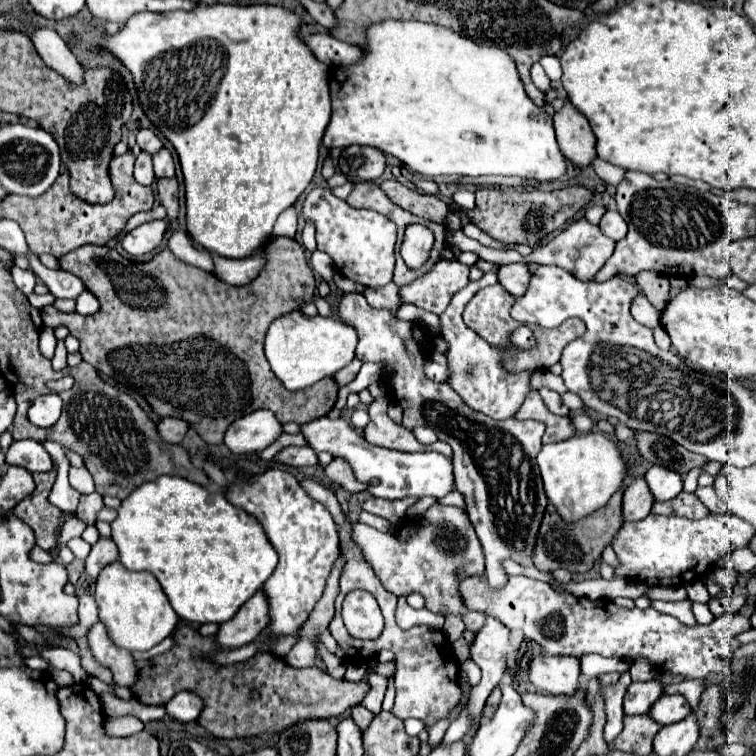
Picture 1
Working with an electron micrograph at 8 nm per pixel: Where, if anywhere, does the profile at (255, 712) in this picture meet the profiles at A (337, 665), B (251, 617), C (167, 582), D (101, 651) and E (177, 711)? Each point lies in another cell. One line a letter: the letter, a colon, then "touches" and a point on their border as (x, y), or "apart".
A: touches (333, 677)
B: touches (219, 643)
C: touches (190, 623)
D: touches (134, 681)
E: touches (199, 697)

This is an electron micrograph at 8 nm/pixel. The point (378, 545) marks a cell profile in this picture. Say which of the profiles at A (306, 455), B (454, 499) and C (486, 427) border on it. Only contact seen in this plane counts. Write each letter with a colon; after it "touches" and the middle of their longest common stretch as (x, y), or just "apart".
A: apart
B: touches (451, 505)
C: touches (478, 540)

